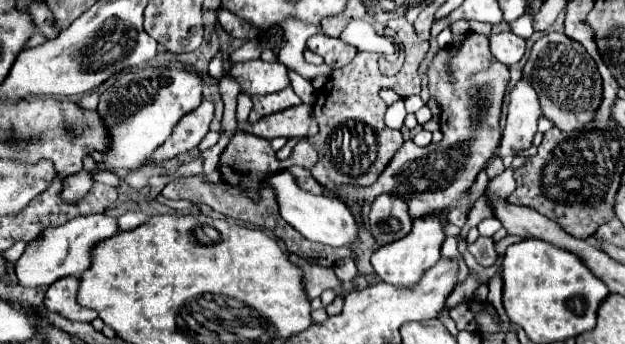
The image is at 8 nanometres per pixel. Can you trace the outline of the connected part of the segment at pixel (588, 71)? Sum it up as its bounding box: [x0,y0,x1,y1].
[523,31,601,131]

